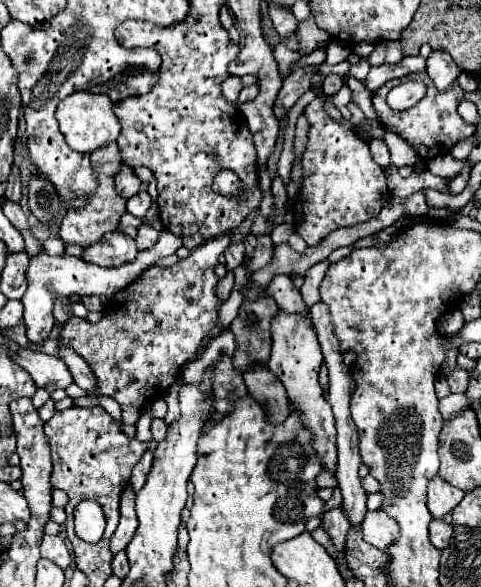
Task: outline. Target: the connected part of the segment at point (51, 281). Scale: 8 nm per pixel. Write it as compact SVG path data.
M163 230L159 240L155 242L155 246L149 246L147 250L139 252L139 258L135 258L135 262L127 262L119 268L99 268L95 264L87 264L81 258L75 256L61 256L61 258L53 258L49 254L39 254L35 258L29 258L29 288L23 296L23 306L25 306L25 318L23 324L27 328L27 338L33 344L43 344L53 326L55 326L55 318L53 318L53 292L51 290L69 290L69 296L79 294L79 296L99 296L103 302L107 302L111 296L115 296L119 290L127 288L135 278L139 278L139 274L143 270L147 270L149 266L153 266L159 258L163 256L171 256L175 254L179 248L183 246L181 238L171 234L169 230Z

